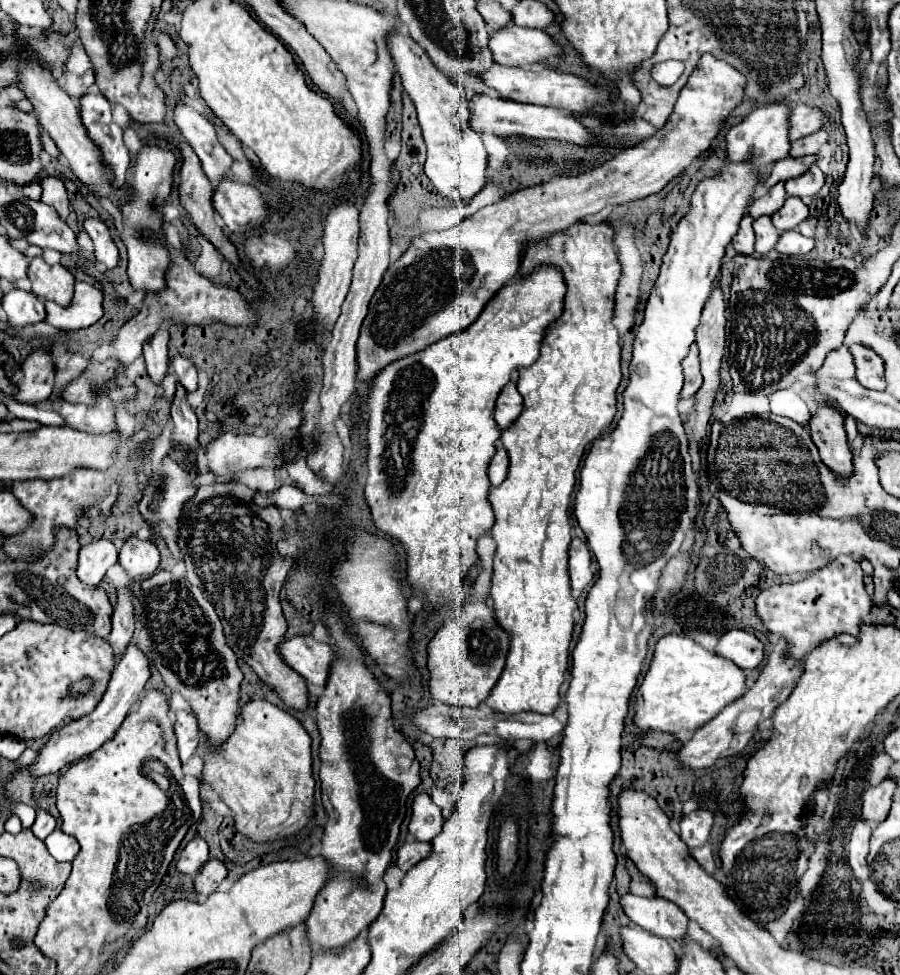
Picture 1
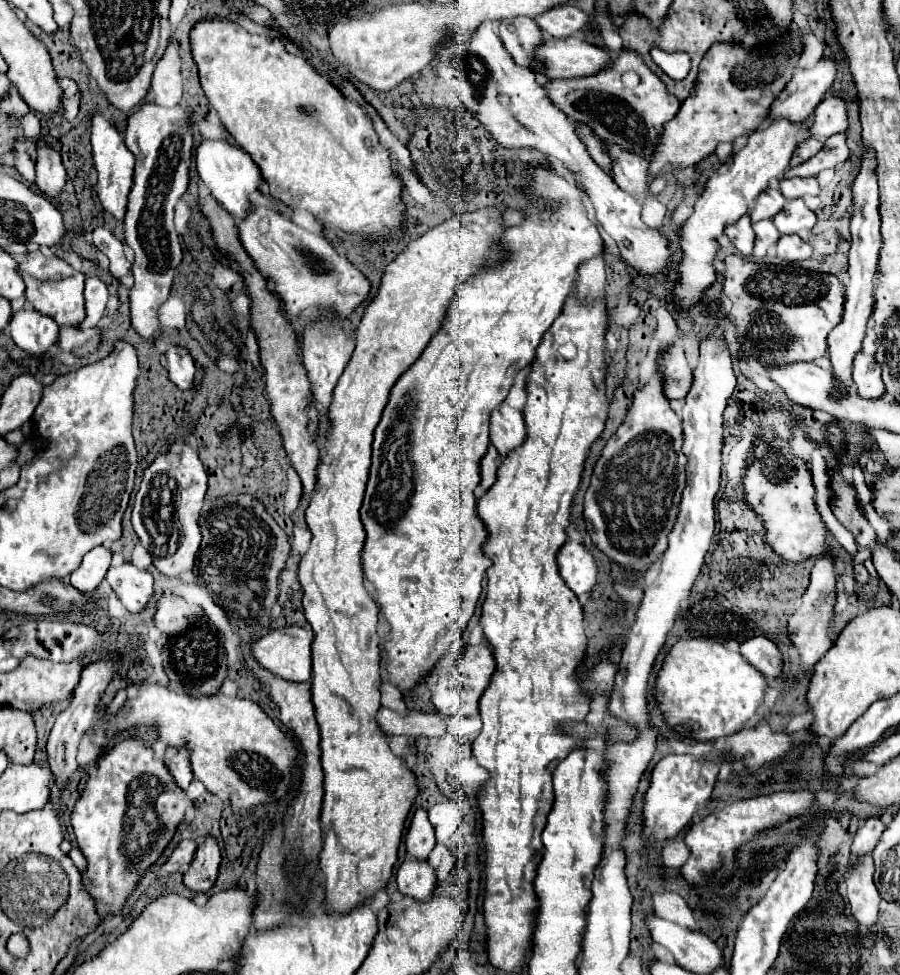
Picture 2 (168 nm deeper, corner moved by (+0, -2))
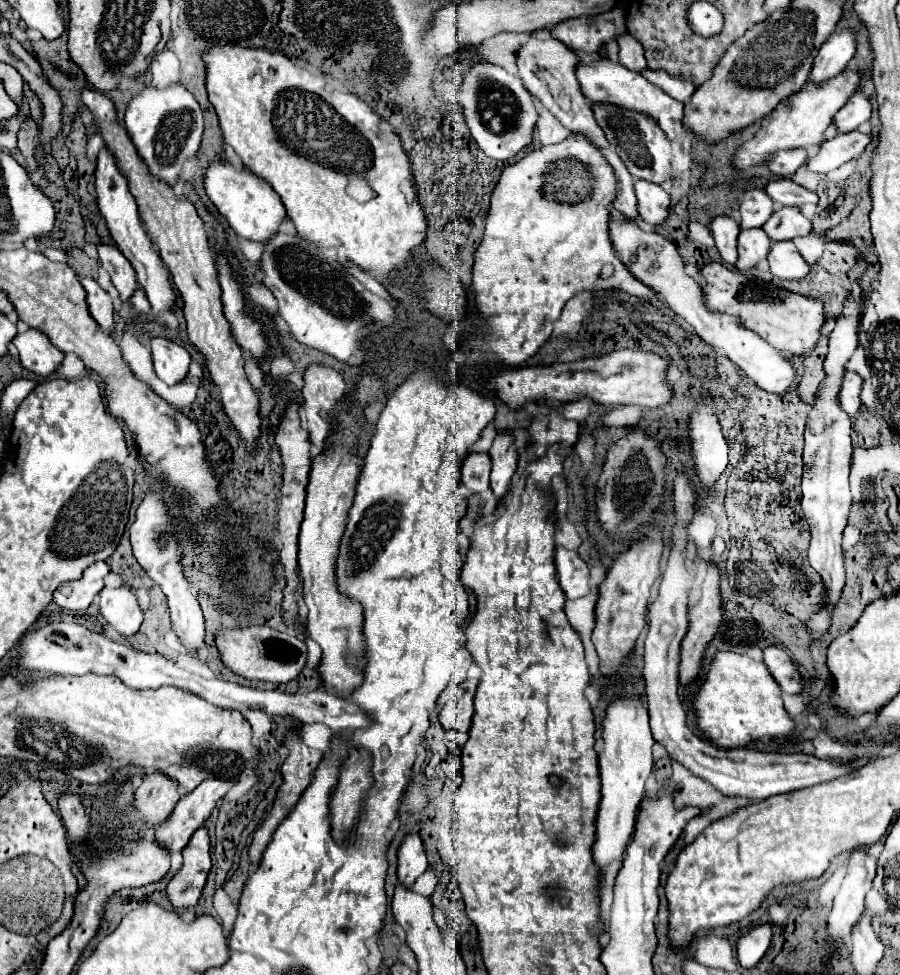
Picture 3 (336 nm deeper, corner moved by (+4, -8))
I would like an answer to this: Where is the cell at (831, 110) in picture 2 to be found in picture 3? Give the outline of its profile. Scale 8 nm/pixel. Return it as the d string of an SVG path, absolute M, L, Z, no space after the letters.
M856 92L844 108L838 110L838 116L834 118L834 124L842 130L842 132L852 132L856 130L860 124L868 122L872 116L872 104L870 98L862 92Z

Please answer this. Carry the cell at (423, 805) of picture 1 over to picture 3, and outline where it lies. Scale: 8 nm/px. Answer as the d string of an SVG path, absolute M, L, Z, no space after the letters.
M418 834L406 836L398 850L398 882L406 888L412 888L416 878L428 868L426 852Z

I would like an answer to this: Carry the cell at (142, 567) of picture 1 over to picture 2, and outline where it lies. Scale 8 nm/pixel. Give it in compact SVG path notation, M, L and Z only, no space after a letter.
M132 562L110 568L106 580L130 612L140 612L152 596L152 574L148 570L136 568Z

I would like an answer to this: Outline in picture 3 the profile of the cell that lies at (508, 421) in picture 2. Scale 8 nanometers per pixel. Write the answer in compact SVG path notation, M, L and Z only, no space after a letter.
M498 434L494 438L494 444L490 448L490 458L492 458L492 492L496 496L496 502L500 502L508 488L510 488L510 480L516 472L516 464L518 464L518 454L514 450L514 436L510 434Z

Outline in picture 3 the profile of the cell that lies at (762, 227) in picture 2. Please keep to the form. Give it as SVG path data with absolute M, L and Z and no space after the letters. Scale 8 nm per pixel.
M750 228L750 230L740 230L738 234L738 260L736 268L738 270L748 270L754 268L760 260L766 258L766 252L770 252L772 240L762 228Z

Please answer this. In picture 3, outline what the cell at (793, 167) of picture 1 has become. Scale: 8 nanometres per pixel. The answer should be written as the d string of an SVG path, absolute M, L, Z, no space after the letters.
M846 132L846 134L838 134L832 140L826 140L820 148L820 152L810 158L808 168L812 172L832 172L838 166L846 164L848 160L854 160L862 154L862 150L870 144L872 134L864 134L864 132Z

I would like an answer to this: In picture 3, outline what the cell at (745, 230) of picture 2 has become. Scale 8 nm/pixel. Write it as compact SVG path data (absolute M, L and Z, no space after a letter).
M716 216L716 218L712 218L708 228L710 228L710 234L716 242L716 248L722 256L722 260L728 264L734 264L734 260L738 258L738 252L736 252L736 238L740 232L738 222L734 222L728 216Z

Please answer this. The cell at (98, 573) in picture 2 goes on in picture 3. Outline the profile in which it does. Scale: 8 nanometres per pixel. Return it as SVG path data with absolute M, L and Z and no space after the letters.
M106 562L92 564L92 568L86 568L82 578L62 584L54 590L52 602L64 610L72 612L84 612L92 604L94 596L104 588L104 576L110 572Z

